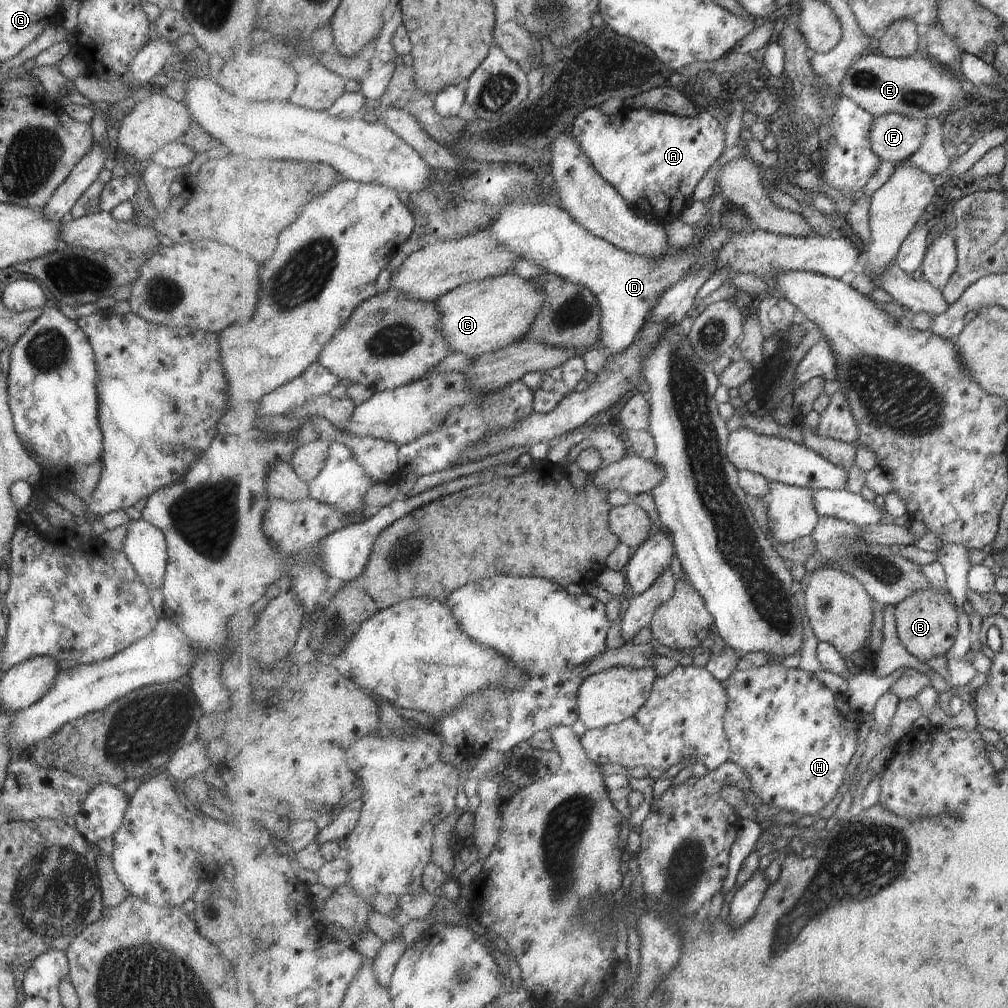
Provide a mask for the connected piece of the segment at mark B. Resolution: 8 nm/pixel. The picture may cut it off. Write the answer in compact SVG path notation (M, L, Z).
M935 586L915 592L913 596L905 598L903 602L896 605L896 628L898 638L902 646L917 660L925 662L935 656L947 656L955 646L957 635L959 635L959 606L950 592L941 592Z

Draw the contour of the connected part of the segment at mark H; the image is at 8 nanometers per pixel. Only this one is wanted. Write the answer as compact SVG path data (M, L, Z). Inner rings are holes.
M772 661L763 667L737 670L723 684L728 692L724 724L730 742L729 761L747 772L753 793L761 802L796 812L803 822L819 818L818 812L838 796L851 760L858 758L862 745L857 743L857 734L864 723L863 716L852 708L845 693L838 695L829 690L815 676L814 668L805 665L793 669Z

